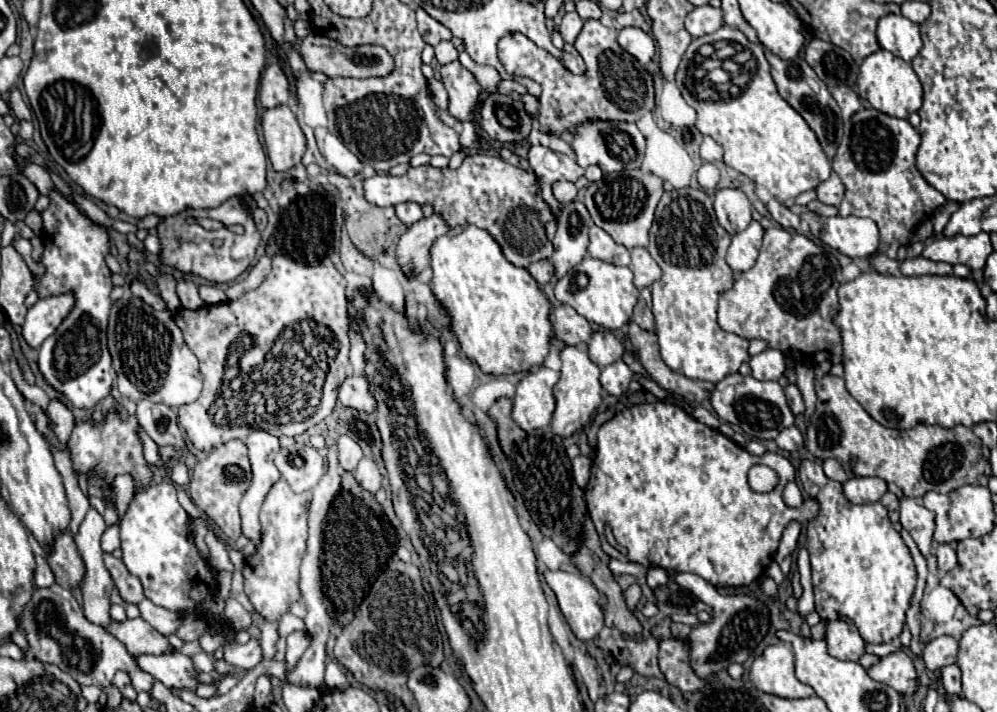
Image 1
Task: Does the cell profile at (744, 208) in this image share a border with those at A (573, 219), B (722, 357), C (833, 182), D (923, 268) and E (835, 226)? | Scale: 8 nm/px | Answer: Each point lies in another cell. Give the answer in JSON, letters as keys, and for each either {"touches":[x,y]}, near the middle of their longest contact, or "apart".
{"A":"apart","B":{"touches":[717,218]},"C":"apart","D":"apart","E":"apart"}

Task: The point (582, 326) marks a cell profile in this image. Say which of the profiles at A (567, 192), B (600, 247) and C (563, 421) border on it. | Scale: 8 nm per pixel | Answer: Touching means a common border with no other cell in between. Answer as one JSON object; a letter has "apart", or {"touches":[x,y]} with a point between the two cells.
{"A":"apart","B":"apart","C":{"touches":[575,344]}}

